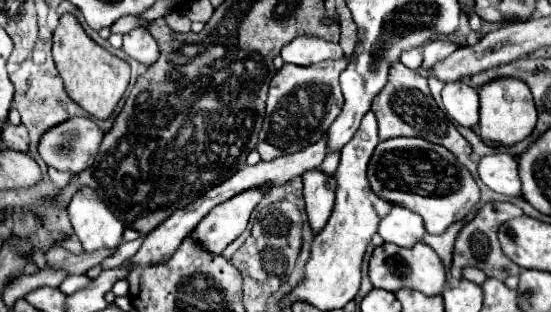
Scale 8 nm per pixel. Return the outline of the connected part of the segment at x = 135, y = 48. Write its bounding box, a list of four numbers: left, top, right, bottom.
[122,27,158,67]

